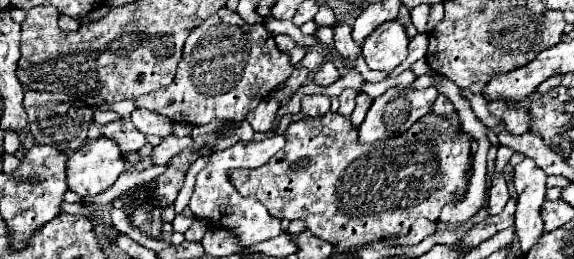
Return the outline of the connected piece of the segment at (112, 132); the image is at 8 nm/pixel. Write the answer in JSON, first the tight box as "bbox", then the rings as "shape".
{"bbox":[102,118,148,154],"shape":[[[120,118],[116,122],[110,122],[106,126],[102,126],[102,136],[106,138],[112,138],[118,142],[120,150],[124,154],[128,152],[136,152],[138,148],[142,148],[148,140],[146,140],[146,134],[142,134],[130,118]]]}

